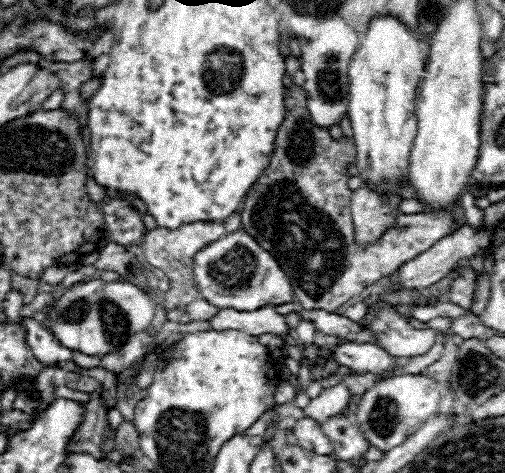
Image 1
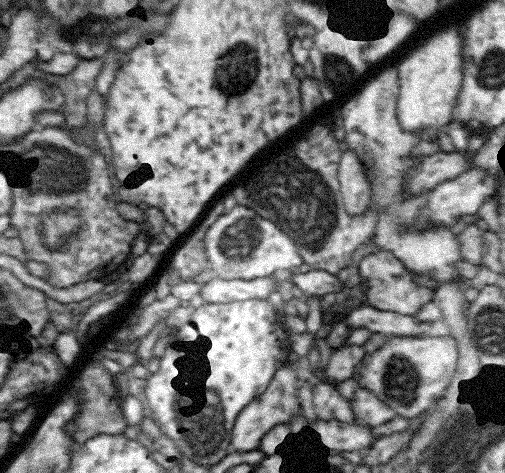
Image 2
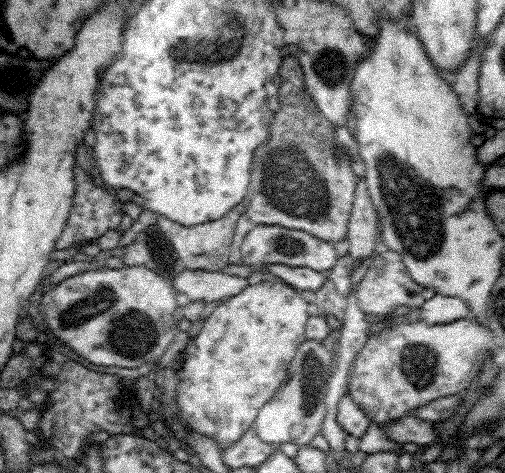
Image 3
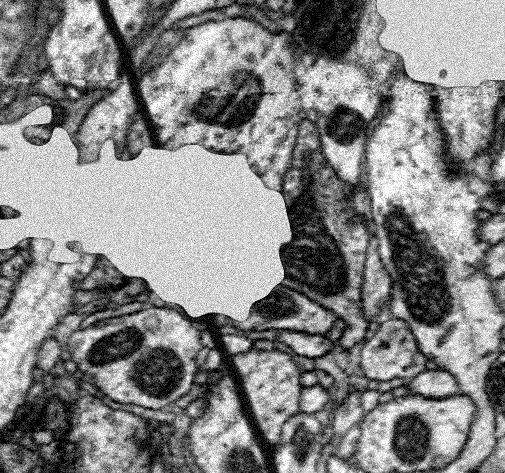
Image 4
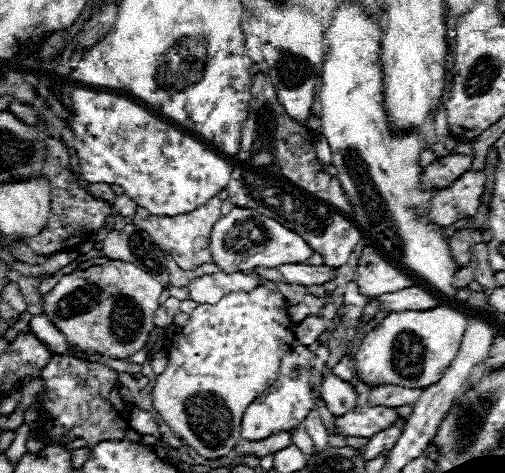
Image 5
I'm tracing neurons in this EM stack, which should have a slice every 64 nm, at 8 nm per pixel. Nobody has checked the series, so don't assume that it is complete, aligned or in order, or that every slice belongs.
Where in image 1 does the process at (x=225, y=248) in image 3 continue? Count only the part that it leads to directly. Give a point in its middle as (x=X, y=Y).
(x=173, y=251)

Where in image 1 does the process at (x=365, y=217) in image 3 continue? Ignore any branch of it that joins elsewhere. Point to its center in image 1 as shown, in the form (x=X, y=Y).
(x=373, y=212)

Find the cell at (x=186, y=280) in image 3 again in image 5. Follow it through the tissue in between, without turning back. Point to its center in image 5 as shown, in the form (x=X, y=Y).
(x=209, y=289)

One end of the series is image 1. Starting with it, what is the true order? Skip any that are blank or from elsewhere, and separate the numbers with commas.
1, 2, 5, 4, 3

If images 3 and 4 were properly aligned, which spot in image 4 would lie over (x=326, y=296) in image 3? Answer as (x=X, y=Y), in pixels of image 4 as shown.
(x=323, y=361)

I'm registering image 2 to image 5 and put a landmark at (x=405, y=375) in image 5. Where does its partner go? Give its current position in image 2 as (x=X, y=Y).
(x=398, y=398)

